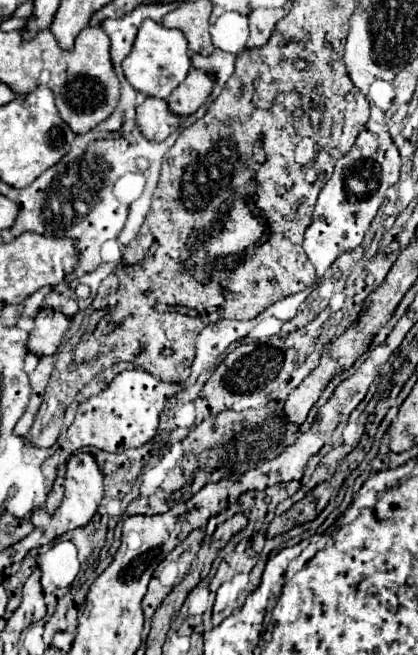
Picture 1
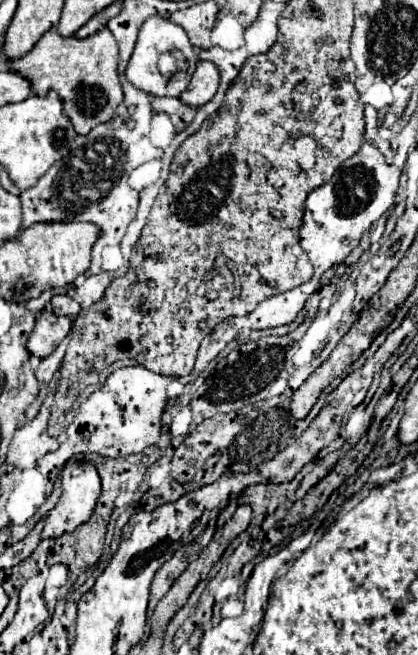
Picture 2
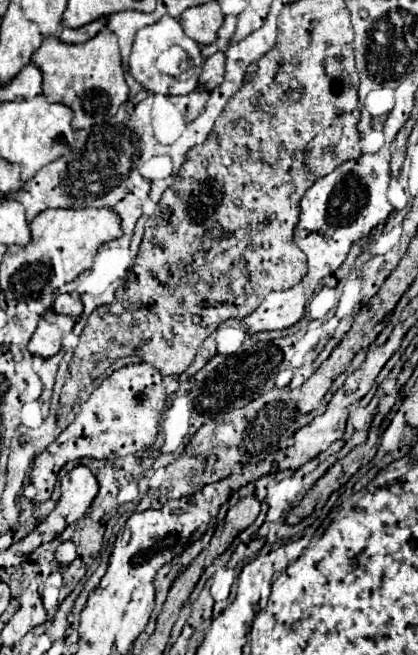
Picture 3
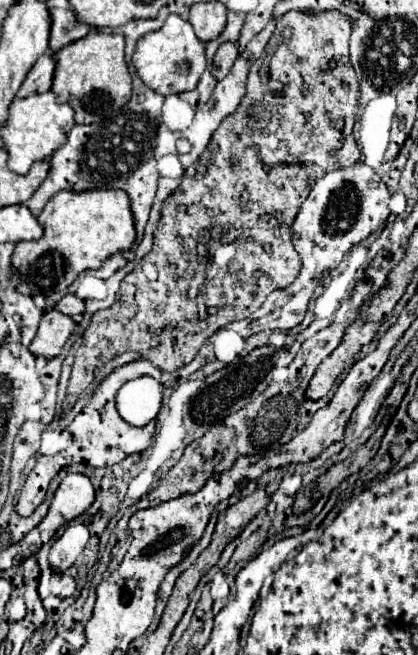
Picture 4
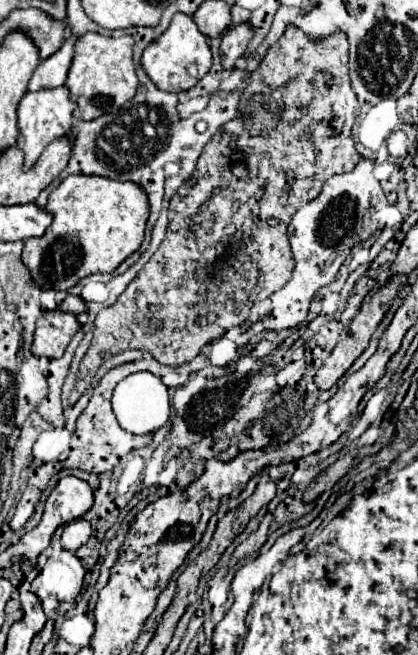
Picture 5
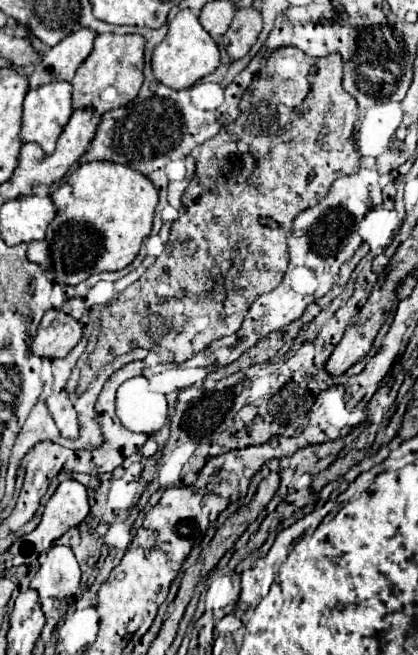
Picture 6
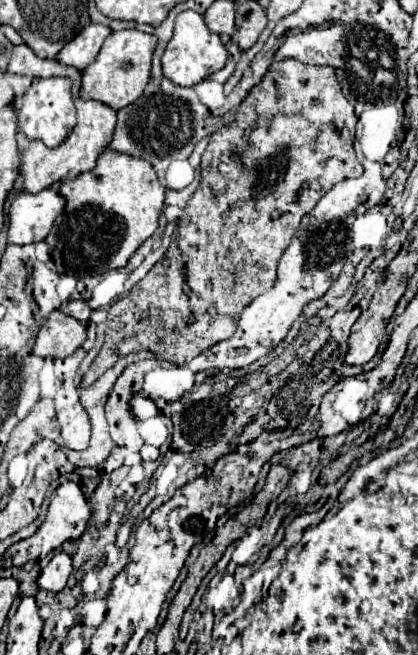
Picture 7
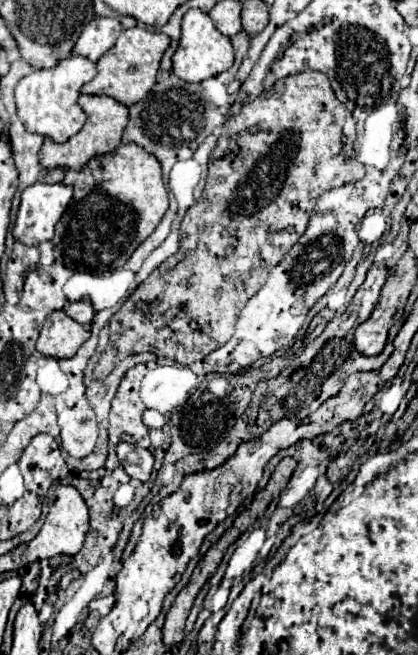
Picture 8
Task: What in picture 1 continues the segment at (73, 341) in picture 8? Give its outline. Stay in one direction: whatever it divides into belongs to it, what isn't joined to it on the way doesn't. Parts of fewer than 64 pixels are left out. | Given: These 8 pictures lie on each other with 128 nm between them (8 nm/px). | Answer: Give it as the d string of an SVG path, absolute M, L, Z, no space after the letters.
M42 308L34 318L34 328L28 336L26 348L36 356L50 356L58 350L68 328L70 328L68 316L54 312L50 308Z

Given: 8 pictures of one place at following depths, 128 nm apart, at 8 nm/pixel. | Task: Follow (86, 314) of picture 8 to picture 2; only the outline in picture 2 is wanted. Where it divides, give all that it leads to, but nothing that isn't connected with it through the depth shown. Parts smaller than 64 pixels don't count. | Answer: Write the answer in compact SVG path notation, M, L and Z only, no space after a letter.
M54 296L52 300L50 300L50 306L52 306L52 310L56 312L56 314L64 314L64 316L68 316L68 318L76 318L78 316L78 312L80 312L80 304L78 302L74 302L70 296Z

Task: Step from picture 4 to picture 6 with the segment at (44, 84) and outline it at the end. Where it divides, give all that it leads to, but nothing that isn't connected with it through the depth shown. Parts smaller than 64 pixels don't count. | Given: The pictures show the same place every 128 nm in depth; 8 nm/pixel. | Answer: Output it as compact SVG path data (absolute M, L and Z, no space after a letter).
M80 28L72 34L68 34L62 42L58 42L52 48L42 46L38 40L32 38L34 46L42 54L42 60L40 60L38 68L34 68L30 74L30 88L44 86L44 84L56 82L56 80L70 82L74 78L74 72L78 70L78 66L90 56L94 36L96 36L96 32L92 32L88 28Z

